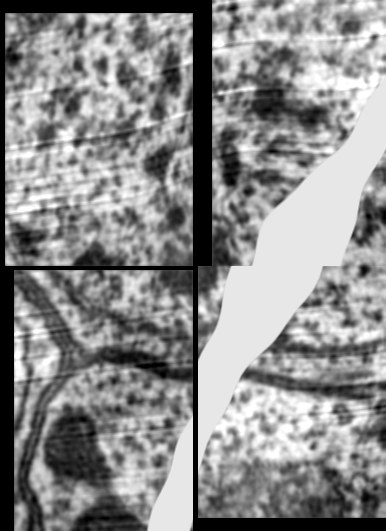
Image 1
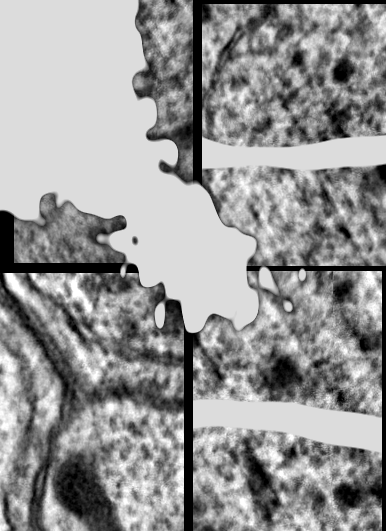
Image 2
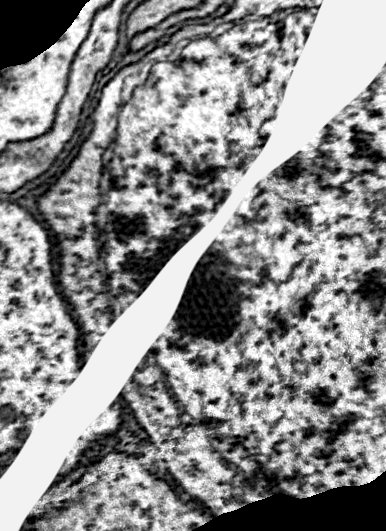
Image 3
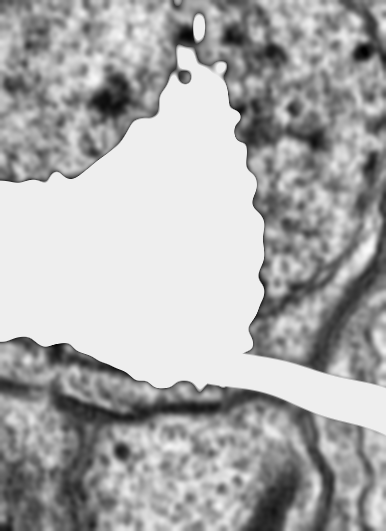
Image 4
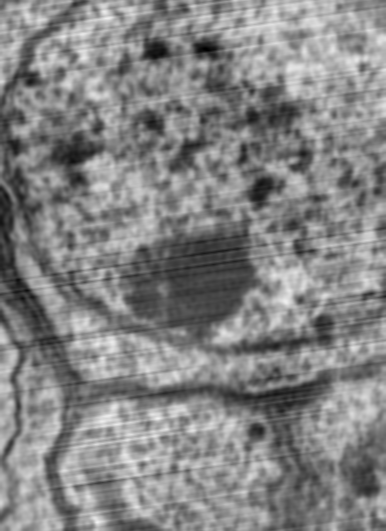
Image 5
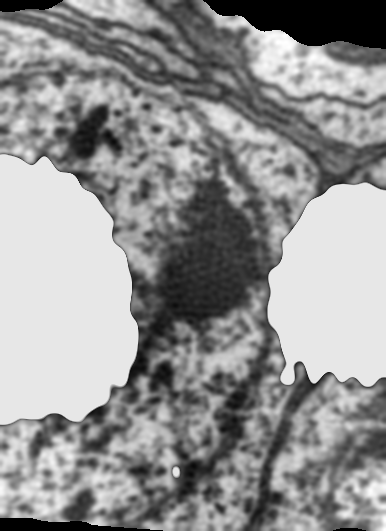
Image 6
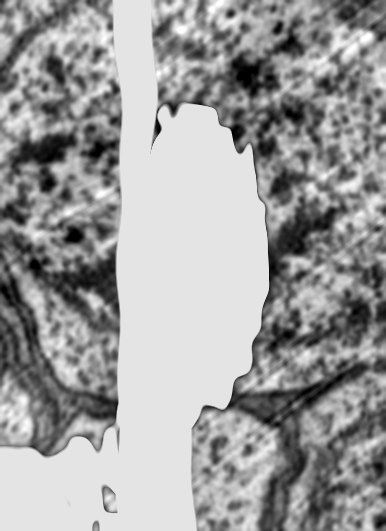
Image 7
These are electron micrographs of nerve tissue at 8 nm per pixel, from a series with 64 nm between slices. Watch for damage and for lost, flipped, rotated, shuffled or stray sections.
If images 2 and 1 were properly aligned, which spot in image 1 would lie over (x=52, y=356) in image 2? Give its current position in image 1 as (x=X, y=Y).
(x=51, y=326)

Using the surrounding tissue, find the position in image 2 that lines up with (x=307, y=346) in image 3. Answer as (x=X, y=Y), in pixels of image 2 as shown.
(x=297, y=487)

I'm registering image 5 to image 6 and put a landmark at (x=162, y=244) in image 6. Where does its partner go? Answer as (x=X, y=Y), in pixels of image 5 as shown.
(x=174, y=234)

